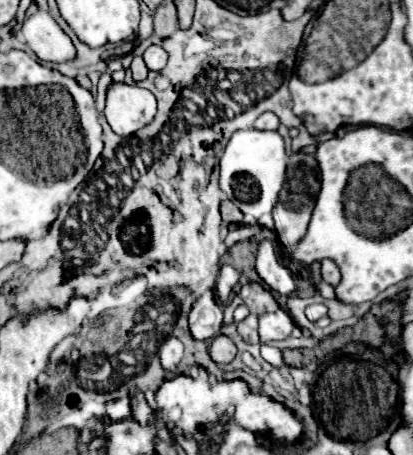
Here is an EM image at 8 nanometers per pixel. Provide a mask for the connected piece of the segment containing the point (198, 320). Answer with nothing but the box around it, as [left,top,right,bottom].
[189,290,223,340]

